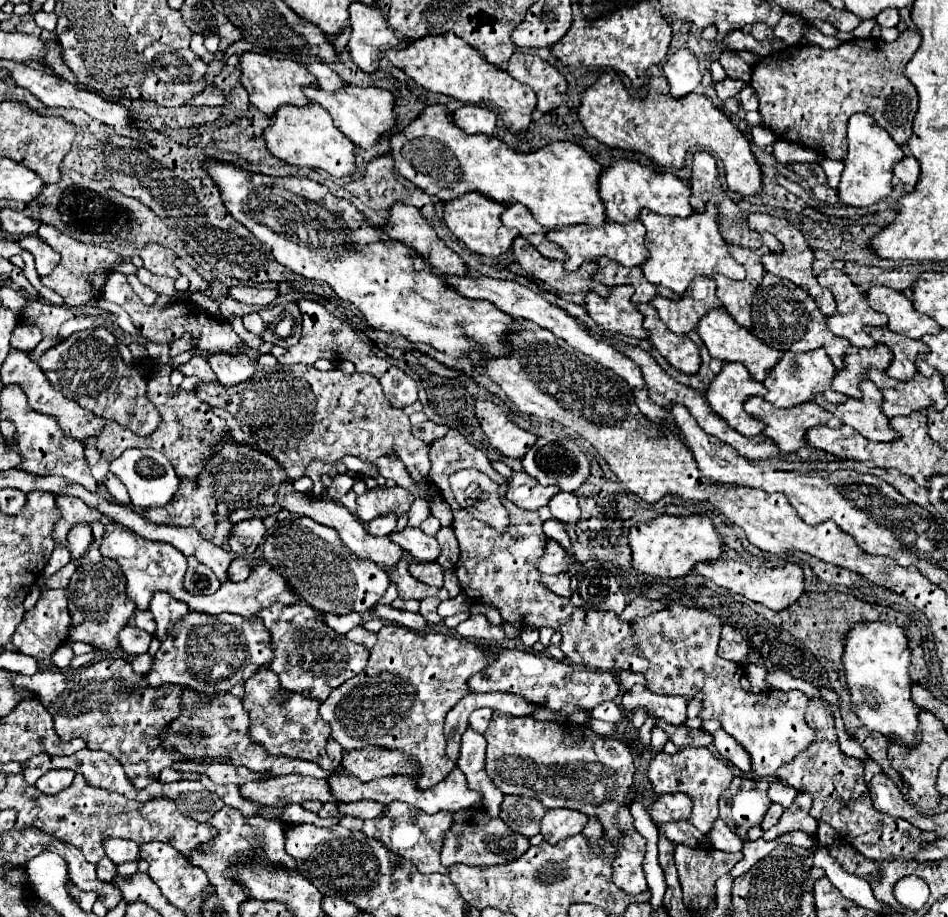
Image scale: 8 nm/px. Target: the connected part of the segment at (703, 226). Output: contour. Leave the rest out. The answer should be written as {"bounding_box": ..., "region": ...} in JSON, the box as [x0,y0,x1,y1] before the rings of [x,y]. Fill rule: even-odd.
{"bounding_box":[638,207,744,295],"region":[[[706,207],[706,211],[694,211],[692,215],[680,217],[660,217],[652,211],[640,211],[638,219],[646,227],[644,245],[648,247],[650,257],[640,265],[644,277],[654,283],[672,289],[678,295],[684,295],[686,287],[696,275],[712,277],[714,273],[726,275],[730,279],[744,279],[744,267],[732,259],[726,251],[724,237],[718,231],[718,213],[716,207]]]}

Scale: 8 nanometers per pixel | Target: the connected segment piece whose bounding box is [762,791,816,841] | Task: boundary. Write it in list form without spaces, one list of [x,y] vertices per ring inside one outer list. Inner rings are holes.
[[[798,791],[794,803],[784,811],[780,821],[774,827],[770,827],[762,837],[766,841],[770,841],[770,839],[776,839],[784,831],[806,831],[806,833],[814,835],[816,819],[812,819],[810,807],[812,807],[812,797],[806,791]]]

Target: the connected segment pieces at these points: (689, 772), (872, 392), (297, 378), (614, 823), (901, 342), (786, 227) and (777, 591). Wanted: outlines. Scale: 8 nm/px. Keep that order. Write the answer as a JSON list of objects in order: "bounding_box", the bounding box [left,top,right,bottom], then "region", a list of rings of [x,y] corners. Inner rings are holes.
[{"bounding_box":[648,747,734,833],"region":[[[680,747],[674,755],[658,753],[658,755],[650,761],[650,765],[648,765],[648,781],[650,781],[654,793],[686,793],[686,795],[690,795],[690,799],[692,799],[692,815],[688,817],[688,821],[690,821],[698,831],[702,831],[702,833],[708,833],[710,827],[712,827],[712,823],[716,821],[716,817],[718,817],[718,799],[720,799],[720,795],[724,793],[724,789],[730,785],[732,777],[734,777],[732,769],[730,769],[724,761],[720,761],[720,759],[718,759],[710,749],[706,749],[706,747]]]},{"bounding_box":[816,379,896,441],"region":[[[870,379],[860,381],[860,391],[862,399],[852,399],[848,397],[846,403],[826,403],[820,395],[816,395],[816,403],[836,415],[842,423],[854,427],[860,435],[864,435],[870,441],[892,441],[896,439],[896,431],[890,429],[888,417],[880,411],[882,403],[882,393]]]},{"bounding_box":[196,365,430,481],"region":[[[276,365],[276,367],[264,367],[252,375],[252,379],[238,383],[236,387],[224,389],[220,383],[202,383],[196,389],[196,395],[204,399],[212,407],[222,407],[230,411],[240,429],[254,439],[254,443],[260,447],[260,451],[268,453],[272,459],[278,461],[280,469],[290,479],[300,479],[306,471],[306,467],[312,461],[322,463],[340,463],[342,457],[354,455],[362,461],[376,461],[382,455],[388,455],[388,451],[396,451],[396,455],[404,461],[406,469],[410,471],[410,477],[414,481],[426,481],[430,459],[428,459],[428,445],[420,439],[416,439],[410,431],[410,421],[400,409],[392,409],[386,397],[382,395],[380,381],[368,373],[354,371],[352,375],[342,373],[340,369],[332,371],[318,371],[312,365]]]},{"bounding_box":[484,713,648,895],"region":[[[494,713],[484,733],[488,741],[486,749],[486,775],[504,795],[528,795],[536,797],[544,803],[546,809],[566,807],[584,811],[588,817],[598,817],[604,827],[606,841],[616,849],[616,859],[612,865],[612,881],[616,887],[626,891],[628,895],[638,895],[648,891],[646,875],[642,869],[646,855],[646,839],[634,827],[634,819],[630,815],[630,805],[626,803],[626,795],[634,783],[634,761],[630,755],[630,747],[618,739],[602,737],[588,729],[586,725],[574,723],[556,723],[556,721],[540,721],[534,717],[514,717],[508,713]]]},{"bounding_box":[864,327,928,381],"region":[[[864,327],[864,331],[868,331],[878,343],[884,343],[890,347],[894,359],[888,367],[888,375],[900,381],[906,381],[910,377],[914,377],[916,373],[916,365],[914,365],[914,357],[918,353],[926,353],[928,345],[922,341],[914,341],[908,339],[904,335],[896,335],[892,333],[888,327]]]},{"bounding_box":[748,213,824,299],"region":[[[750,213],[750,215],[748,215],[748,225],[750,225],[750,229],[754,229],[754,231],[760,231],[760,233],[762,233],[762,231],[768,231],[768,233],[776,235],[778,241],[784,245],[784,251],[782,251],[782,253],[768,253],[768,255],[762,257],[762,265],[764,265],[766,271],[770,271],[770,273],[774,273],[774,275],[778,275],[778,277],[782,277],[782,279],[788,279],[788,281],[792,281],[794,285],[806,289],[814,299],[824,293],[824,289],[818,285],[818,281],[816,281],[816,277],[814,277],[814,273],[812,273],[814,253],[812,253],[812,249],[808,247],[806,239],[804,239],[804,235],[800,233],[798,227],[790,225],[790,223],[788,223],[786,219],[782,219],[782,217],[762,215],[762,213]]]},{"bounding_box":[694,559,804,611],"region":[[[714,559],[714,561],[708,561],[708,563],[698,563],[694,567],[694,573],[714,581],[716,585],[720,587],[726,587],[734,593],[740,593],[744,597],[748,597],[750,601],[756,601],[756,603],[762,603],[764,607],[768,609],[774,609],[774,611],[780,611],[788,605],[792,605],[794,601],[798,601],[798,597],[802,595],[804,591],[804,575],[802,575],[802,569],[794,563],[786,563],[782,567],[774,567],[774,569],[768,569],[768,567],[750,567],[746,563],[738,563],[738,561],[728,561],[728,559]]]}]

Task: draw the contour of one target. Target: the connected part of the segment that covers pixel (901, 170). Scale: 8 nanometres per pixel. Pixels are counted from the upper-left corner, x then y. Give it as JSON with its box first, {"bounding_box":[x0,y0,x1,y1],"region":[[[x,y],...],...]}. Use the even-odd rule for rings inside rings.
{"bounding_box":[894,155,920,191],"region":[[[908,155],[894,167],[894,175],[898,177],[898,181],[904,183],[904,187],[910,191],[916,187],[918,179],[920,179],[920,167],[918,167],[918,161],[914,155]]]}

